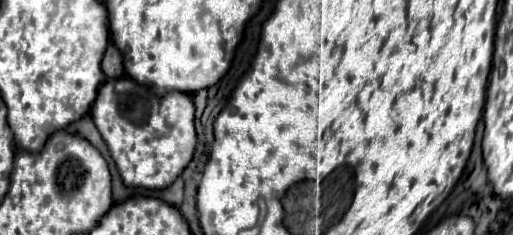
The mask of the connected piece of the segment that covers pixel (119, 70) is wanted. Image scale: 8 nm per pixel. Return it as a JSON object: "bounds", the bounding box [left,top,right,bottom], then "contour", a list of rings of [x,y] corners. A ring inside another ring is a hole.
{"bounds":[102,42,124,78],"contour":[[[110,42],[102,60],[102,70],[106,78],[120,78],[124,76],[124,64],[122,64],[122,54],[118,54],[118,48]]]}

